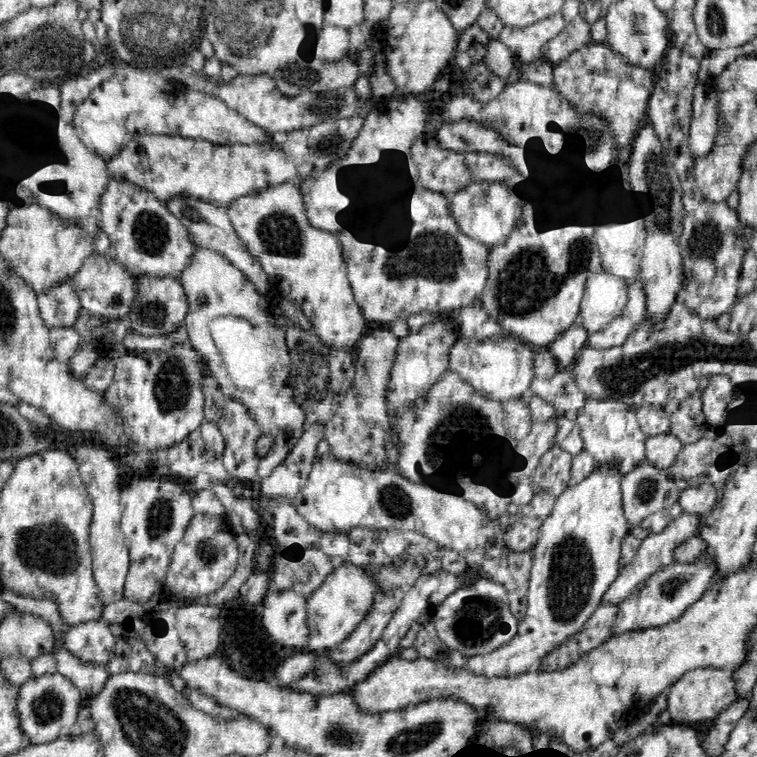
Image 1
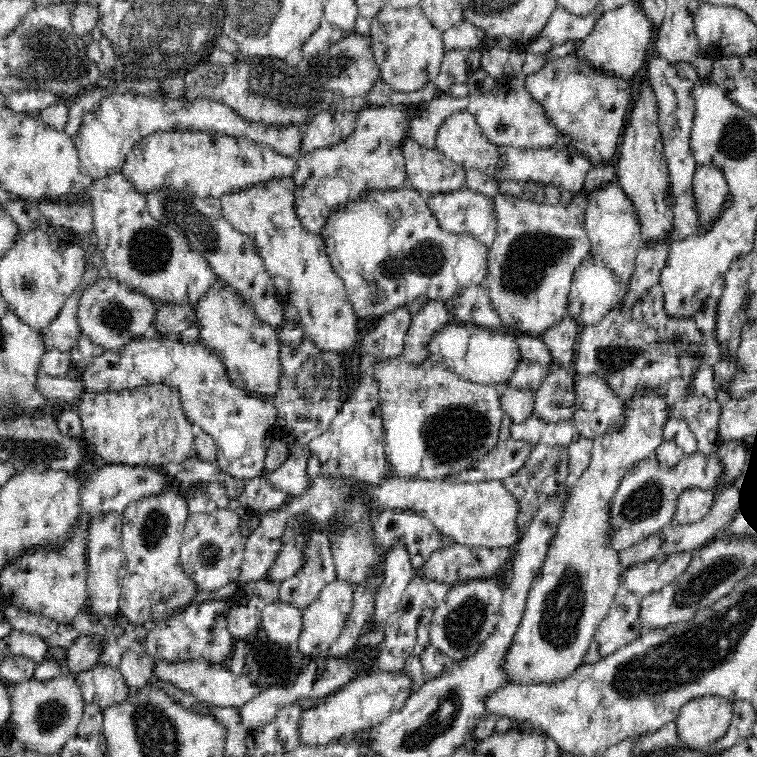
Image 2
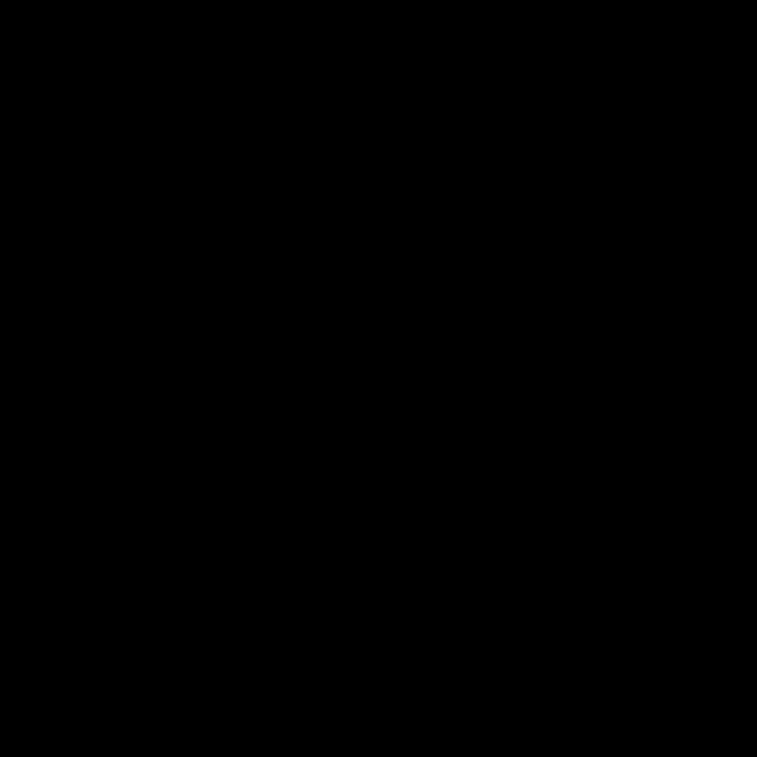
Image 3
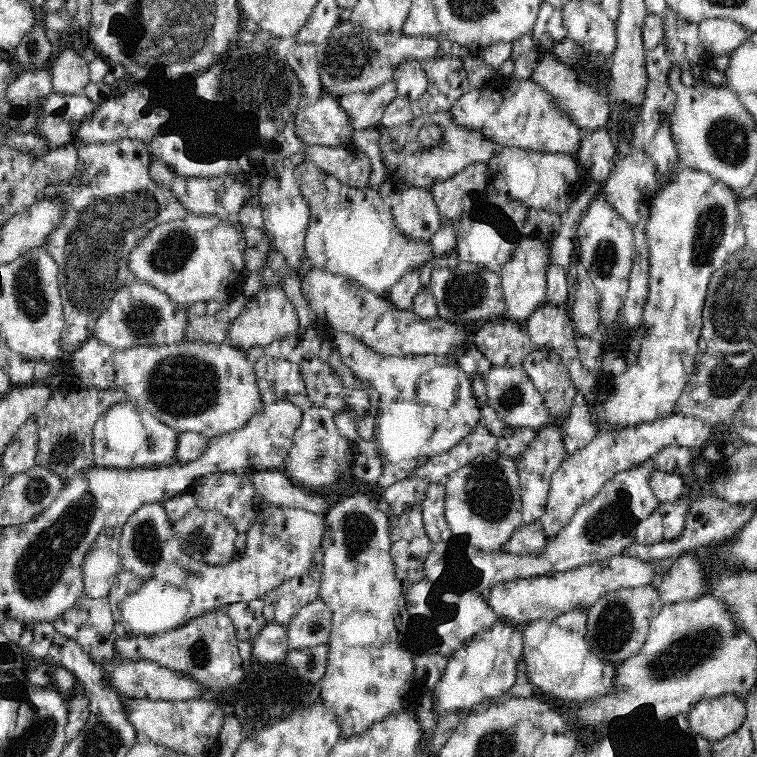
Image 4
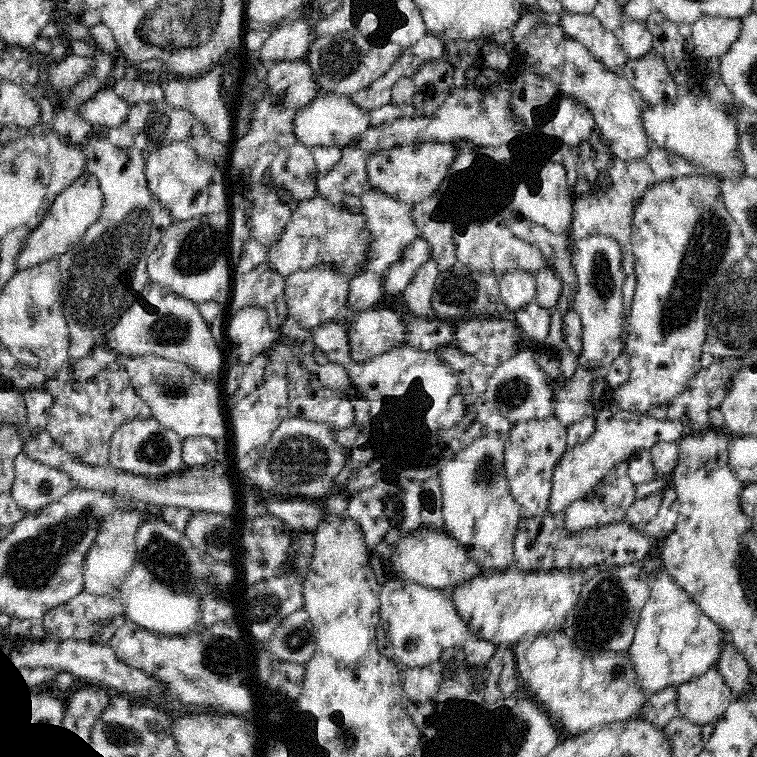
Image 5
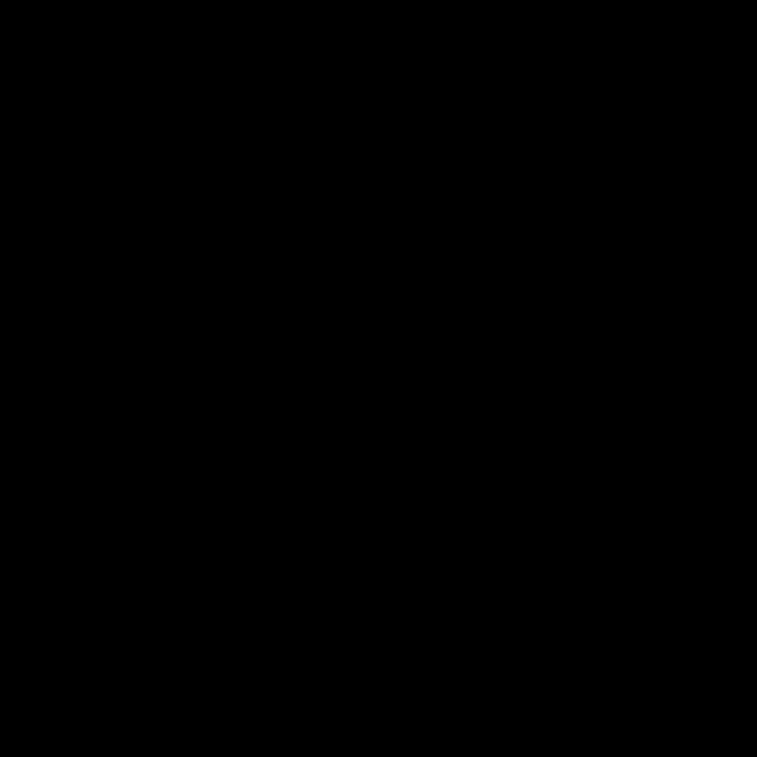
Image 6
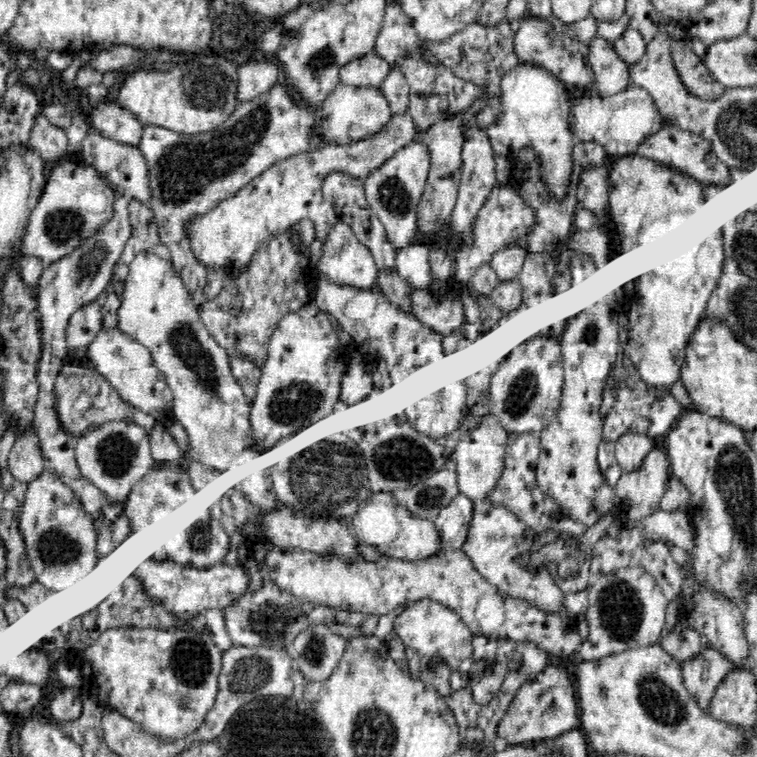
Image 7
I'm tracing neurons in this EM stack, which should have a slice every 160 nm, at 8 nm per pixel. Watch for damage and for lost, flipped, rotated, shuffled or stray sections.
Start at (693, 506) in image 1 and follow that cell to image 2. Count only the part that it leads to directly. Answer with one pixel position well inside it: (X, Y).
(694, 505)

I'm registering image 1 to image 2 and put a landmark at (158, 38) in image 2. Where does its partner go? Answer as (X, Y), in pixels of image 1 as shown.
(151, 35)

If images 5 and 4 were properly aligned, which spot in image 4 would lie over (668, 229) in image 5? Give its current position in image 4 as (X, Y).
(669, 221)

